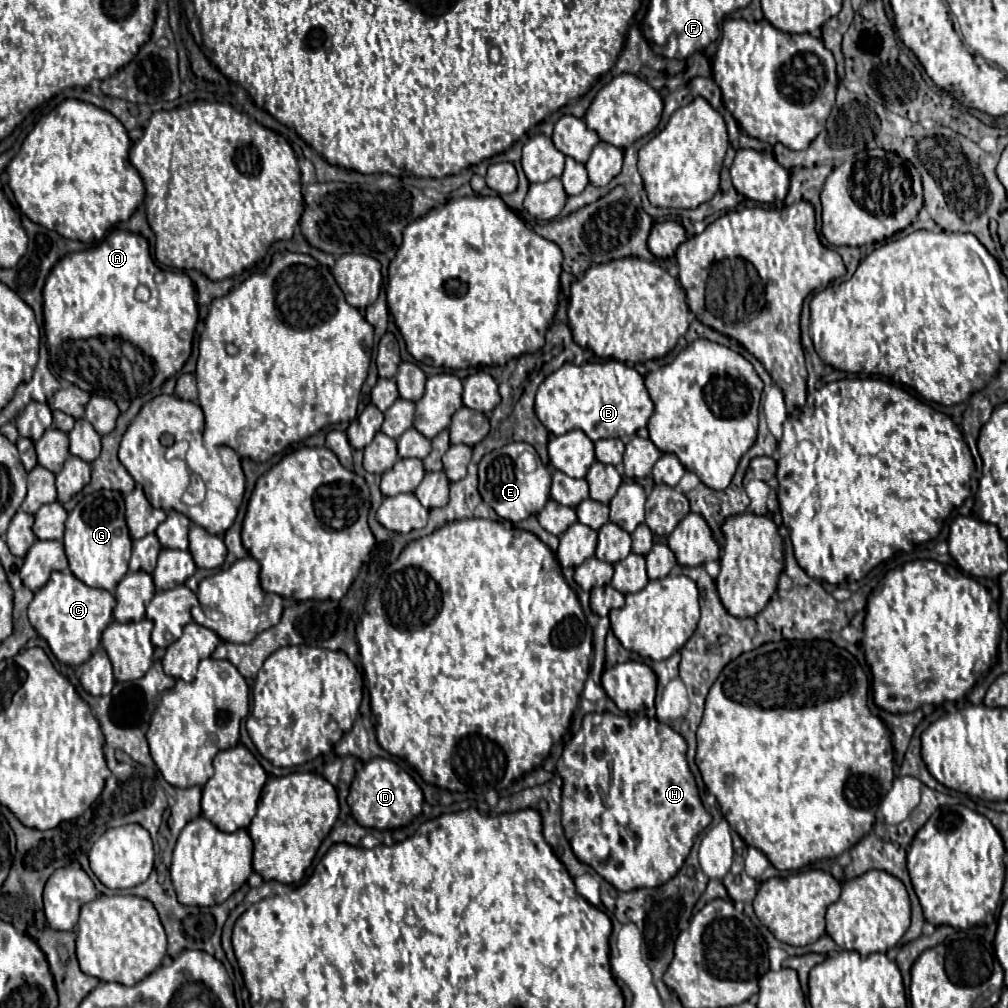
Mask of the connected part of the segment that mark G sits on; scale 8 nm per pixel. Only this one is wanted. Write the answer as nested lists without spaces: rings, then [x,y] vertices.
[[[97,491],[87,495],[65,523],[65,553],[71,573],[89,587],[115,591],[121,577],[127,573],[131,557],[131,537],[125,525],[123,495],[113,491]]]

